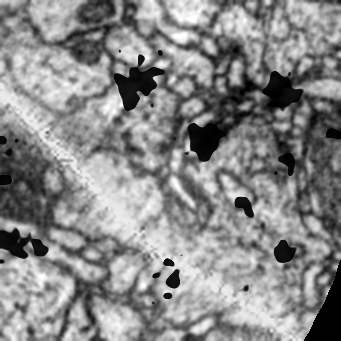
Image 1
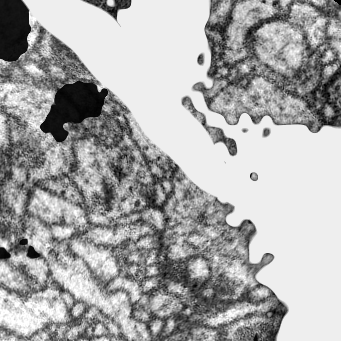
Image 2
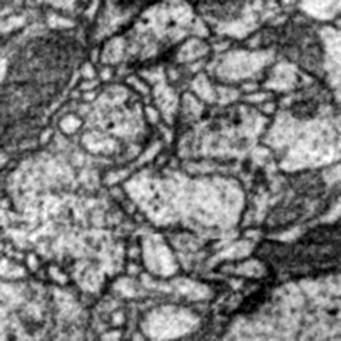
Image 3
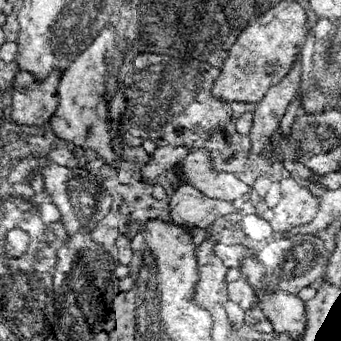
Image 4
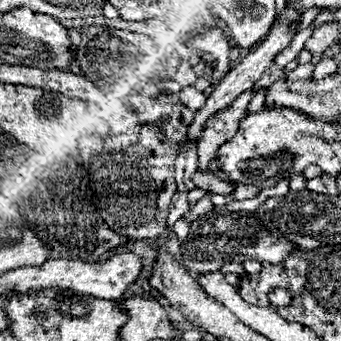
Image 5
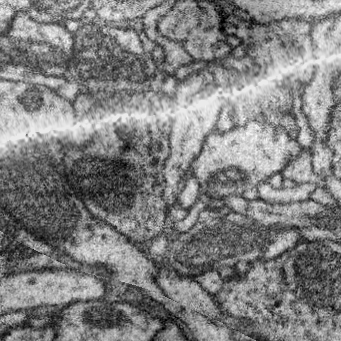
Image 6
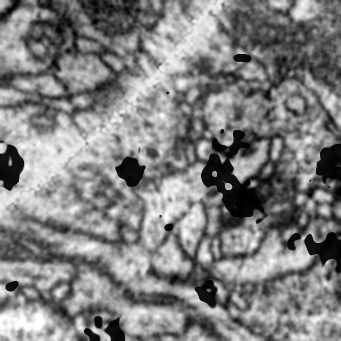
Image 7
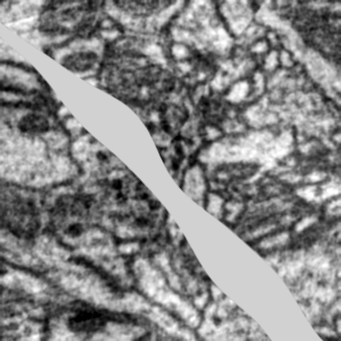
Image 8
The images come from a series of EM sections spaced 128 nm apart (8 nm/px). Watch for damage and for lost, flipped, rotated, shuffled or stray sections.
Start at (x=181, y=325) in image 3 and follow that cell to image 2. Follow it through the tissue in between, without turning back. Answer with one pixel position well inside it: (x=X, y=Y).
(x=280, y=46)

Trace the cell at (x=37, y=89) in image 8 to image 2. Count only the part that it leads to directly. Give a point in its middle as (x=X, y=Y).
(x=50, y=207)

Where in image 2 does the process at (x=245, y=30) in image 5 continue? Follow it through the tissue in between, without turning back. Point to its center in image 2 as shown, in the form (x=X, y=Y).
(x=24, y=316)

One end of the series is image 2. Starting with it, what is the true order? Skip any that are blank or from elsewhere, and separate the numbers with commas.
2, 1, 3, 7, 8, 6, 5, 4

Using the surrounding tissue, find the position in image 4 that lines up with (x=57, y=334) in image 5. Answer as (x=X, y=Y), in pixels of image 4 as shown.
(x=41, y=24)

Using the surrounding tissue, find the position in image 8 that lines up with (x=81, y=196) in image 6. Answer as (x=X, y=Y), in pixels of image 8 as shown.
(x=64, y=233)

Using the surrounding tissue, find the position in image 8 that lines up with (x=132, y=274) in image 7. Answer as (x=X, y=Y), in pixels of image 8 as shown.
(x=123, y=272)

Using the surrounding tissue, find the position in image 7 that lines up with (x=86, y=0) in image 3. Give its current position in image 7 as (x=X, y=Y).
(x=267, y=3)

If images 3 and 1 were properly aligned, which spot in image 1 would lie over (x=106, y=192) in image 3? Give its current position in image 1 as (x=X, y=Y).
(x=226, y=225)

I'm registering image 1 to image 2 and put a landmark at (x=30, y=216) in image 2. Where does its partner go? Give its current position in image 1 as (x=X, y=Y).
(x=139, y=31)

